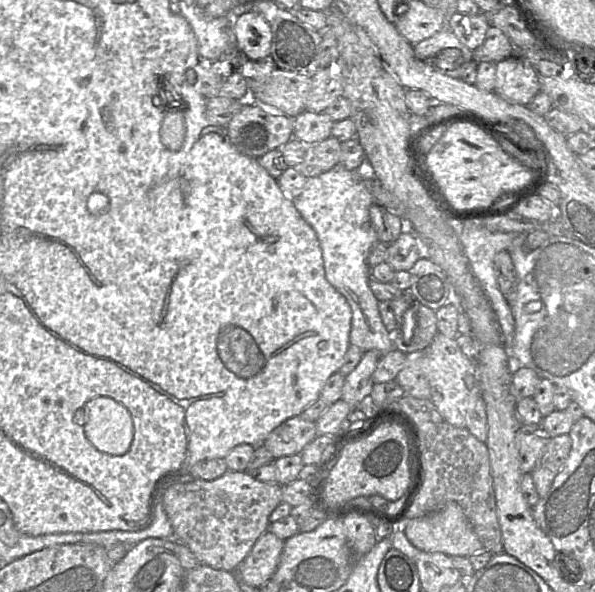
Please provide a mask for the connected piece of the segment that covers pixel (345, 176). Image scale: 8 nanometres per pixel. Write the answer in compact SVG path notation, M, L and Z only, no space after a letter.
M338 165L307 178L301 194L292 199L297 211L316 233L326 279L347 299L351 307L350 344L364 352L377 349L383 354L389 353L395 348L393 336L382 321L379 301L369 286L371 270L367 258L378 237L369 217L369 207L374 200L361 174Z

